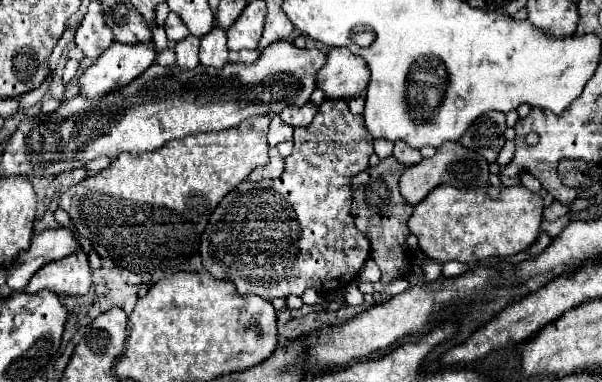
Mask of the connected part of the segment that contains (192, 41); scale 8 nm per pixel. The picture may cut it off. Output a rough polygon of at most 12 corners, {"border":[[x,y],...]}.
{"border":[[186,36],[176,44],[178,66],[192,70],[198,60],[200,38]]}

